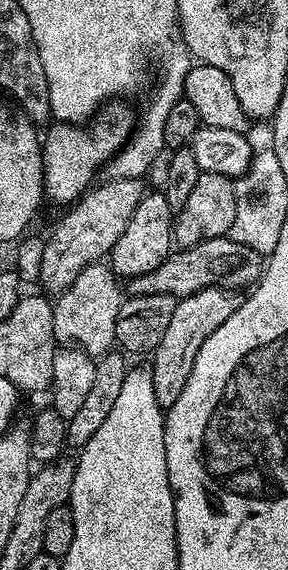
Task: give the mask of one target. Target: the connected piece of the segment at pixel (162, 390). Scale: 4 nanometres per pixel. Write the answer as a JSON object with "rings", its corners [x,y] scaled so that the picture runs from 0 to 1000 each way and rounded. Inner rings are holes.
{"rings":[[[698,509],[660,516],[649,523],[618,525],[611,547],[597,547],[597,561],[583,577],[569,581],[569,591],[542,609],[528,623],[528,681],[542,681],[542,702],[549,711],[583,716],[611,709],[625,688],[639,688],[639,674],[653,674],[653,660],[667,653],[667,639],[681,639],[681,618],[708,605],[708,596],[806,554],[806,547],[826,544],[830,525],[792,509]]]}

